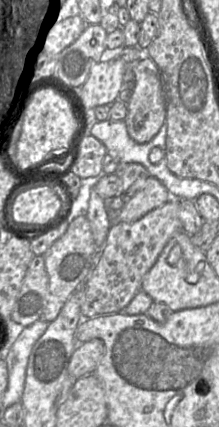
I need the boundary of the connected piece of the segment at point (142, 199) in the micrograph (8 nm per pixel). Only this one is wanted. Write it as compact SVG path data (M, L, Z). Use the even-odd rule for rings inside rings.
M149 176L143 187L125 203L118 216L118 221L135 222L170 199L171 195L166 187L157 178Z

